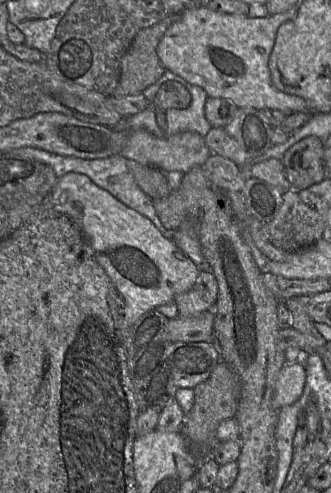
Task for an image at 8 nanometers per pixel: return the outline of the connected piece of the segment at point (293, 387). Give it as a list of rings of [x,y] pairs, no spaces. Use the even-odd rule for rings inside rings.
[[[295,362],[286,363],[275,385],[273,406],[276,410],[299,400],[306,385],[306,368]]]

